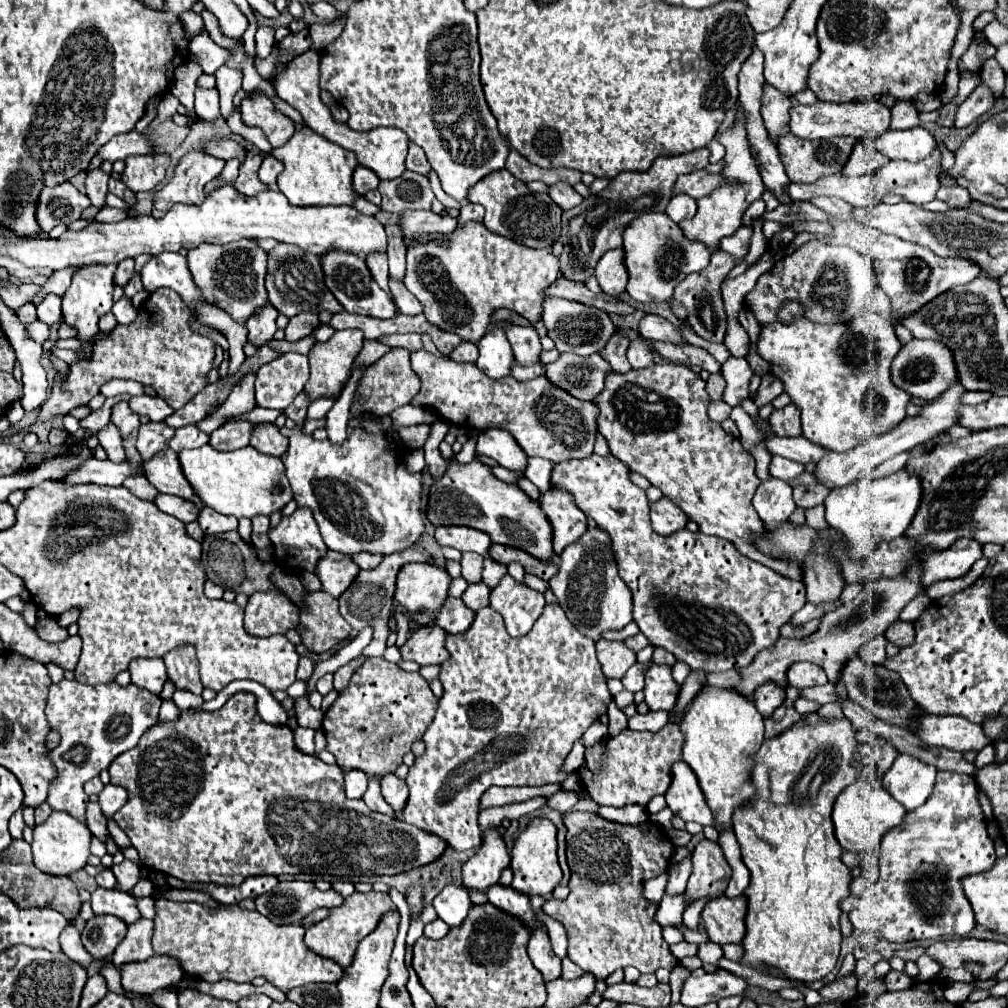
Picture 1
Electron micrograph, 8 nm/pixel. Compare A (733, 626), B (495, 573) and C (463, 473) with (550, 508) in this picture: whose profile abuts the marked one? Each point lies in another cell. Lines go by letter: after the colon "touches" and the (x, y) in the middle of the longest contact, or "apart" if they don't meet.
A: touches (572, 500)
B: apart
C: touches (549, 525)

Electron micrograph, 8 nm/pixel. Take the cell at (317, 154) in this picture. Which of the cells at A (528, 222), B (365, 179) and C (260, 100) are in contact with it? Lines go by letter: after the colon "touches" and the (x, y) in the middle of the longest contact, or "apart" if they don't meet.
A: apart
B: touches (352, 179)
C: touches (286, 141)

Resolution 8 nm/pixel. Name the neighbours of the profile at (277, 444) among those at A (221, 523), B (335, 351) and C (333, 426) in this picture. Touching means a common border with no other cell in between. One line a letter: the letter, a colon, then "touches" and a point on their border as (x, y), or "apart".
A: apart
B: apart
C: apart

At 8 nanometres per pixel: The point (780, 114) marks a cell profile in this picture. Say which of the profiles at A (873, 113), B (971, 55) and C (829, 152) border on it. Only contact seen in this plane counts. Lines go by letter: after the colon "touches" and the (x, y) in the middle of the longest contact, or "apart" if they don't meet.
A: touches (788, 117)
B: apart
C: touches (781, 137)

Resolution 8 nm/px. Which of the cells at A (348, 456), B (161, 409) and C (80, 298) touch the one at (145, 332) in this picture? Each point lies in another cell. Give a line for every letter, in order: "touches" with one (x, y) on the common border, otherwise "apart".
A: apart
B: touches (164, 400)
C: touches (91, 351)

